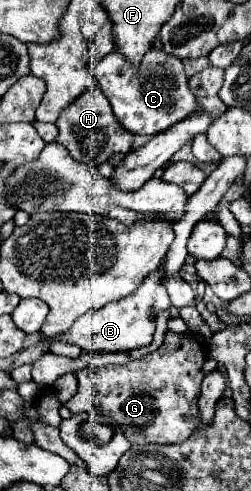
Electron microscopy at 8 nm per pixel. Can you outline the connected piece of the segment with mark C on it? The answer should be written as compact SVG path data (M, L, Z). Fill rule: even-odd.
M114 50L96 66L96 80L112 104L118 122L132 134L140 136L160 134L196 112L206 112L208 116L218 118L228 110L220 98L196 98L188 88L188 78L184 74L182 62L168 54L164 54L162 60L142 60L140 70L136 72L132 64L128 64L128 60L124 60L122 54Z

